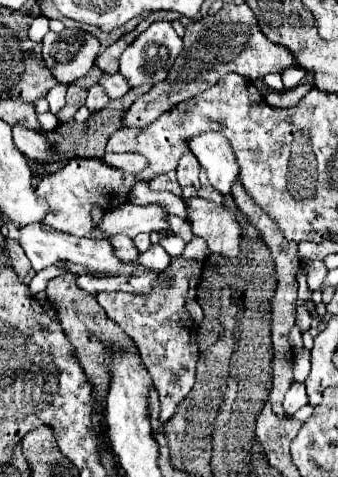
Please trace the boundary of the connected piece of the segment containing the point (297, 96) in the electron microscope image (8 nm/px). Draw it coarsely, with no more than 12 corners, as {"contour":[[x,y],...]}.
{"contour":[[299,84],[291,90],[269,92],[269,106],[295,106],[313,86]]}

